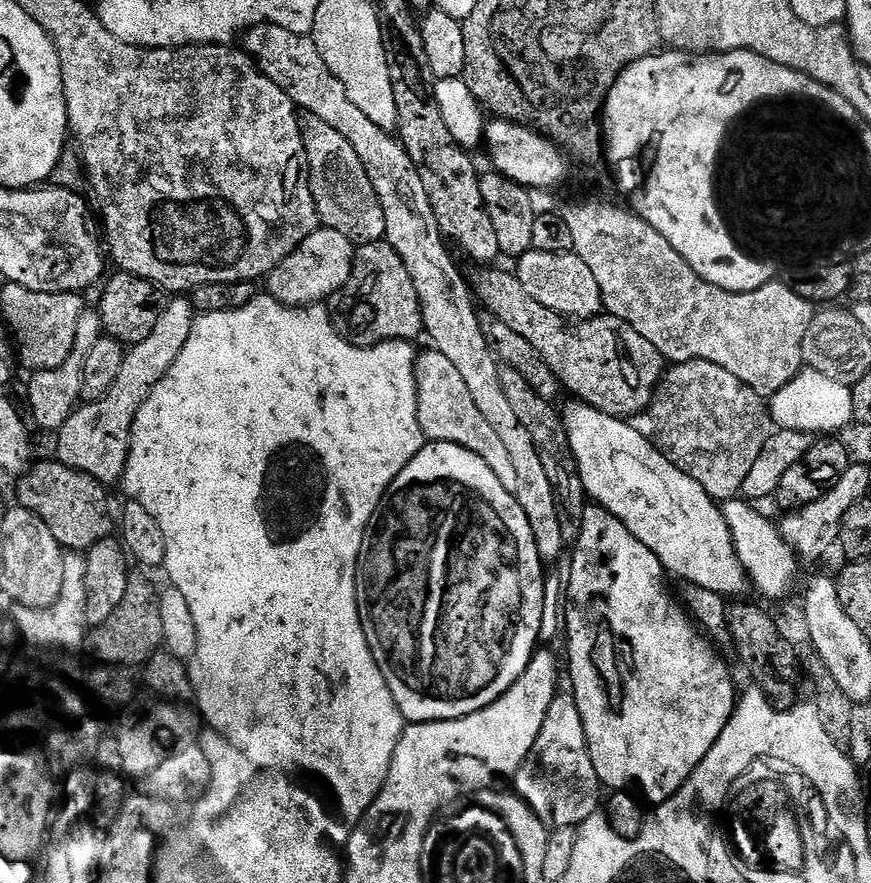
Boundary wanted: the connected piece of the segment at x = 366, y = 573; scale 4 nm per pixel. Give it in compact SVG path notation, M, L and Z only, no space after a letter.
M441 440L425 443L422 451L406 466L406 470L402 470L402 474L398 474L398 478L394 478L394 482L390 482L382 502L378 502L378 510L374 510L374 518L370 518L370 522L366 526L366 534L362 538L362 550L358 554L358 562L356 563L356 601L362 618L362 630L366 634L366 642L370 642L374 662L378 662L378 670L382 670L382 678L386 678L386 686L390 686L390 694L394 694L394 702L400 713L404 715L405 721L413 724L429 724L439 720L457 720L463 716L474 714L493 704L527 670L528 663L532 660L532 653L537 651L539 644L536 643L540 640L540 627L544 624L544 571L546 571L546 565L538 554L538 546L534 546L534 530L530 530L530 522L526 518L526 514L522 514L522 506L518 506L514 493L506 490L506 486L502 486L502 482L498 482L494 470L490 470L490 466L486 466L486 462L478 454L474 454L457 444Z

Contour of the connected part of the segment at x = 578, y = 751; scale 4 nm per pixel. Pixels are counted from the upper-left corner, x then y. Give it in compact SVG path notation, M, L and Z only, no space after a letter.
M557 691L550 710L546 710L546 722L514 777L514 791L538 814L541 822L552 828L576 828L602 804L602 785L590 762L586 730L582 726L582 714L578 714L578 702L571 691Z

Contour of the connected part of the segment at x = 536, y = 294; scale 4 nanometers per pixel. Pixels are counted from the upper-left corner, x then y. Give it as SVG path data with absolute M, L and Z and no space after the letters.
M528 251L515 261L514 271L522 286L526 286L526 294L542 302L546 310L554 310L570 320L588 320L604 312L602 290L598 290L598 281L594 279L594 273L573 251L562 254Z

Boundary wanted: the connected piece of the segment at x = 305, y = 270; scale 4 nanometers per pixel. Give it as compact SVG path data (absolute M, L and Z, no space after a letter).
M321 226L268 273L267 295L291 308L307 308L310 304L327 301L329 296L346 286L355 259L356 248L346 234L338 234L338 230Z

